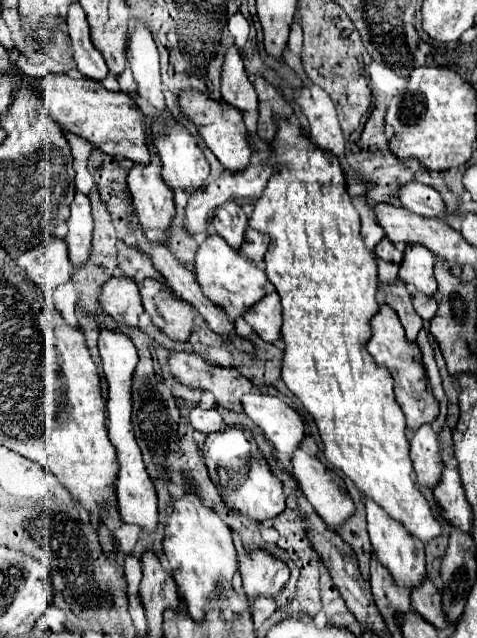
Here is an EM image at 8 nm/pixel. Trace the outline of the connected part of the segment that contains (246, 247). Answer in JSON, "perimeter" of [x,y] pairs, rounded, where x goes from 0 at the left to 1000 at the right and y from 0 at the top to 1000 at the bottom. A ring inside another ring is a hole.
{"perimeter":[[[520,356],[512,368],[512,381],[503,387],[507,400],[516,400],[532,412],[549,412],[558,390],[562,390],[562,368],[545,368],[541,362]]]}

